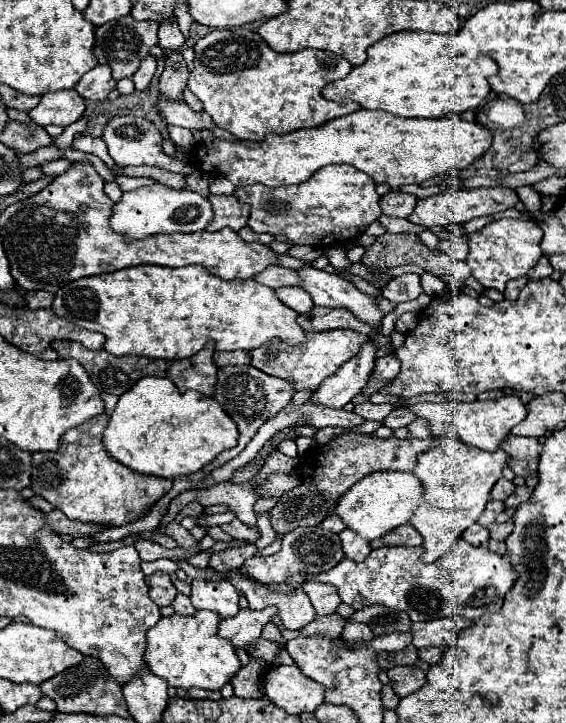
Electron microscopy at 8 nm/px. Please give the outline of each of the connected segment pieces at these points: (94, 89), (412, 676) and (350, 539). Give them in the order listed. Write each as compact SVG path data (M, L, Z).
M97 65L91 71L87 71L79 83L75 85L75 91L83 99L93 99L93 101L103 101L107 95L115 89L115 79L111 77L109 65Z
M393 667L387 671L389 679L391 679L391 687L399 697L407 697L411 693L415 693L417 689L421 689L427 679L425 679L425 671L419 667Z
M343 529L339 533L341 543L343 543L343 551L347 557L351 557L353 561L363 561L369 553L371 553L371 545L367 539L359 537L357 533L353 533L351 529Z

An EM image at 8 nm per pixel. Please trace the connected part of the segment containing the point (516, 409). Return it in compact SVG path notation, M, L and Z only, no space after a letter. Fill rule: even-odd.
M505 395L501 399L473 401L473 403L451 403L451 401L417 403L417 405L411 405L411 409L413 409L413 413L417 413L417 417L429 421L431 433L435 437L455 431L455 433L459 433L463 443L483 449L483 451L497 451L505 443L509 431L527 417L527 407L517 395Z

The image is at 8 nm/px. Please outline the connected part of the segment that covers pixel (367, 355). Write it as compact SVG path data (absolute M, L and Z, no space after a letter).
M367 339L365 345L361 345L361 351L357 357L349 359L337 373L329 379L325 379L319 387L319 391L313 393L313 401L319 405L329 405L335 409L343 409L365 385L375 365L375 353L377 345Z

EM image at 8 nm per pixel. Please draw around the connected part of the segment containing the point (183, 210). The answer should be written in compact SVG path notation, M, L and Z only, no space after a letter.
M155 183L151 187L141 187L129 193L123 193L123 197L113 205L111 215L111 227L115 233L133 237L133 239L145 239L149 235L167 235L167 233L195 233L203 231L213 217L211 205L205 197L199 193L187 191L187 189L169 189L161 183Z

